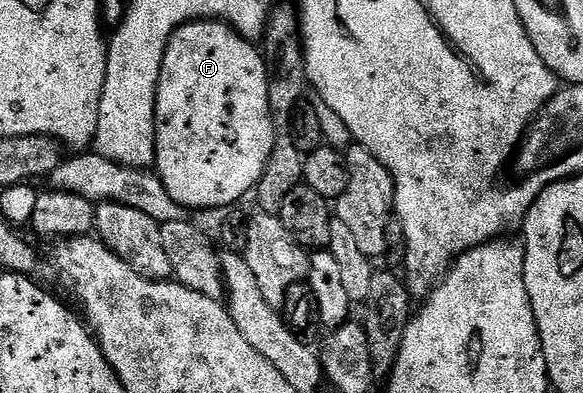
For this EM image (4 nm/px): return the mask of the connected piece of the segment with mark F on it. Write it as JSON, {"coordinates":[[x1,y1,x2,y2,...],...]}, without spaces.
{"coordinates":[[190,20,181,28,176,29,176,33,173,34,166,46,160,79,157,80,154,89,154,99,156,101,156,163,154,171,160,177,162,186,166,186,166,194,170,194,170,198,174,198,174,202,178,202,183,208,189,210,195,210,195,208,228,210,239,205,239,200,247,192,249,195,262,178,276,137,276,127,272,124,272,111,268,97,268,68,264,64,261,49,253,41,238,35,226,23,218,20]]}

